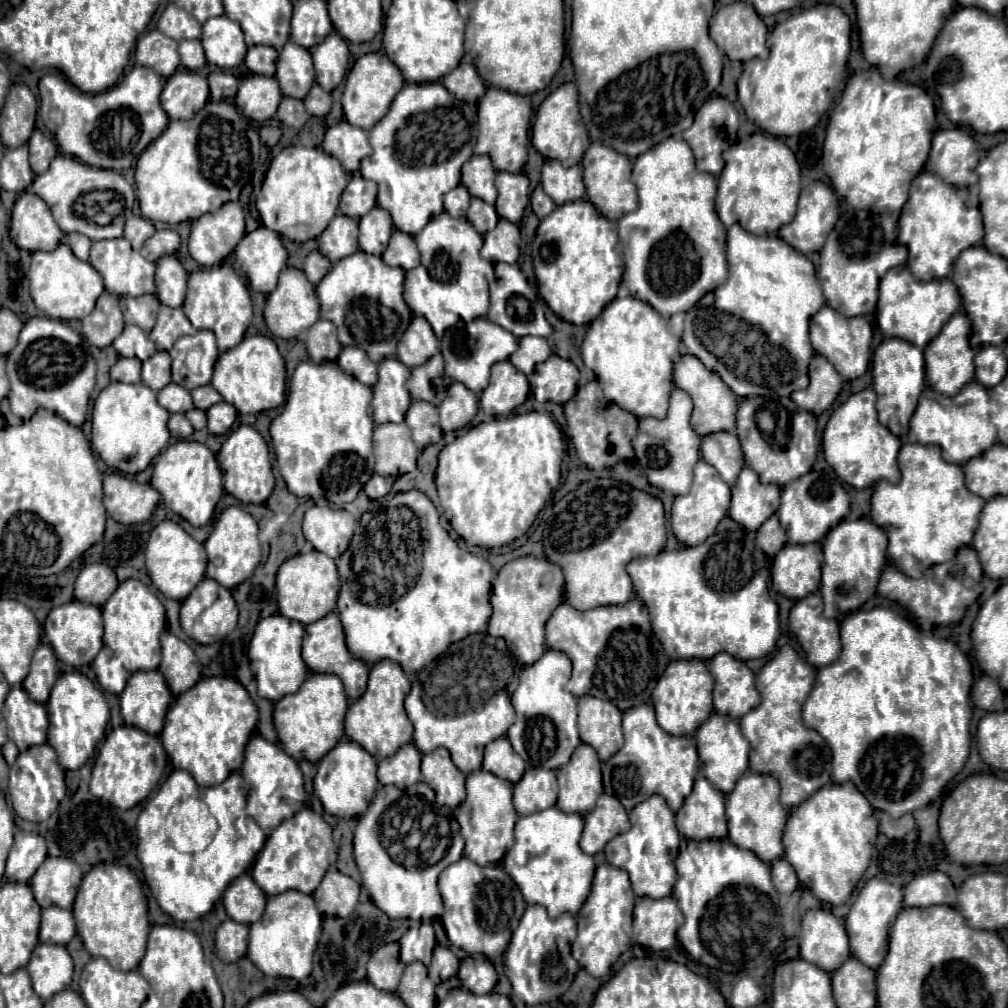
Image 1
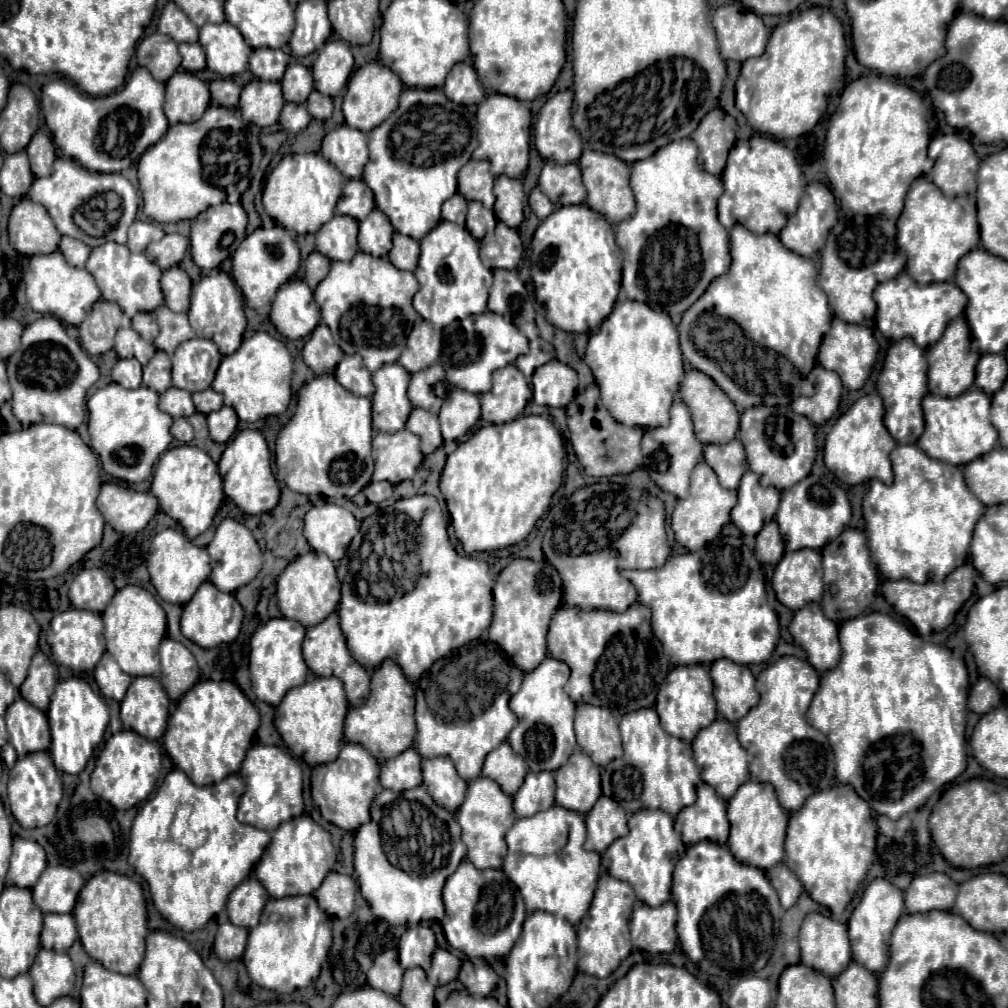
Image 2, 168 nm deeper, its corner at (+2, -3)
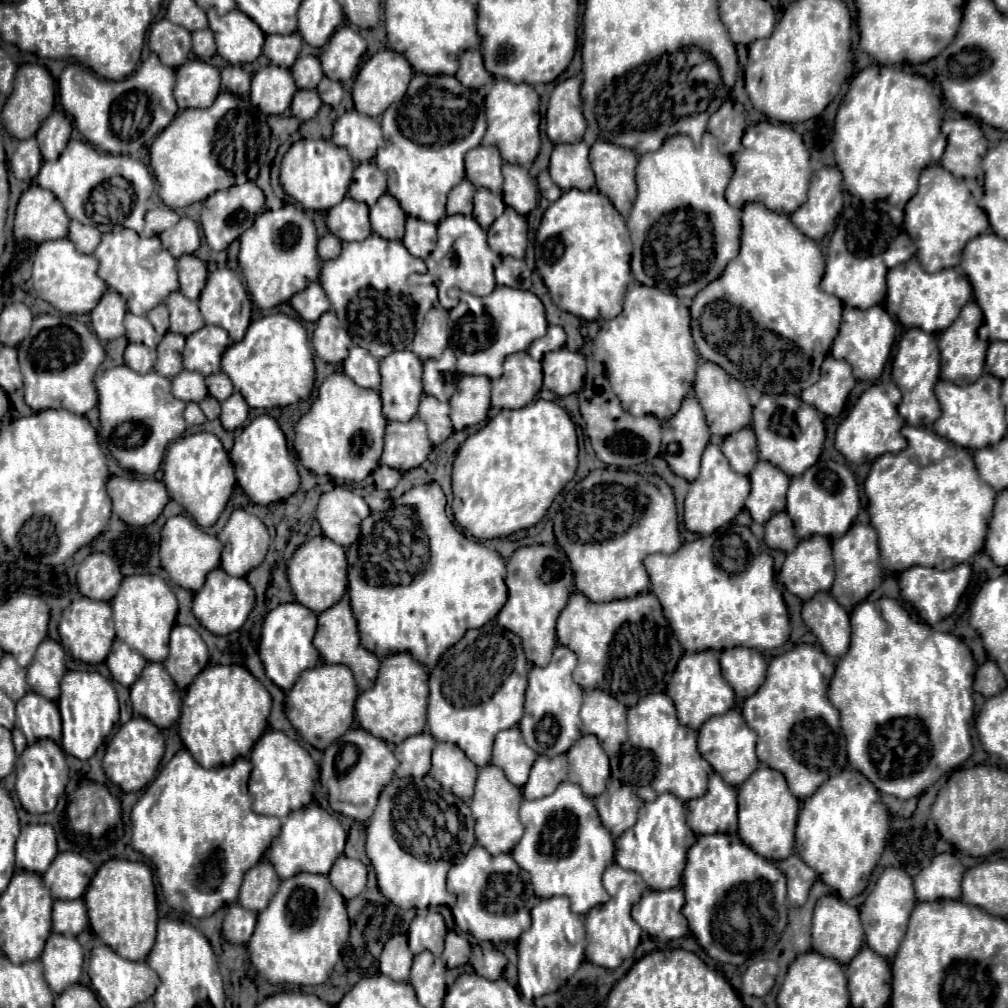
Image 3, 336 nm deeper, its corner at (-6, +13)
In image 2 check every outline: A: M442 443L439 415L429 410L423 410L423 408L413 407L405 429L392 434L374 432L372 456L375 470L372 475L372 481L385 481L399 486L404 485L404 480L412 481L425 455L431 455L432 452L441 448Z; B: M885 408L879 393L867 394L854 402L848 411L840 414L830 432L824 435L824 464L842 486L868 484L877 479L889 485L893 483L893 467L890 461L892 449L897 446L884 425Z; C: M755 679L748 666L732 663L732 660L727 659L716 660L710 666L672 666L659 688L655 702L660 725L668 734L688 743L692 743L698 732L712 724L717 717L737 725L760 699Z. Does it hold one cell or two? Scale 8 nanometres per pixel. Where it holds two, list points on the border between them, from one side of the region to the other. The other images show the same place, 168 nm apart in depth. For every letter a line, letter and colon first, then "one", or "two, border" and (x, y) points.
A: two, border (405, 429), (407, 428), (419, 440), (419, 447), (424, 455)
B: one
C: two, border (708, 666), (707, 670), (711, 678), (716, 713), (719, 716)

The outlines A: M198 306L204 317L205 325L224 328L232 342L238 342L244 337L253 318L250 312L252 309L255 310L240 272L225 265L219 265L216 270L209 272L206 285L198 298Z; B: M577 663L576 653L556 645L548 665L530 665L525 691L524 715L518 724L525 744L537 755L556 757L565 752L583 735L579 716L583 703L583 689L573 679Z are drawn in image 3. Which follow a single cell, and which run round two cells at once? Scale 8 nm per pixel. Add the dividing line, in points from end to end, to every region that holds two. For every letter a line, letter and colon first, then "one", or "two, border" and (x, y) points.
A: one
B: one

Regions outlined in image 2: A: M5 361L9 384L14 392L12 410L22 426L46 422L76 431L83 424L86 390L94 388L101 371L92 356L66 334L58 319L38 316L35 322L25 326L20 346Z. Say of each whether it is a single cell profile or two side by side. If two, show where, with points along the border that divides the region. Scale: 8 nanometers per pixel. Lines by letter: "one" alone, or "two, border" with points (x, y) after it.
A: one

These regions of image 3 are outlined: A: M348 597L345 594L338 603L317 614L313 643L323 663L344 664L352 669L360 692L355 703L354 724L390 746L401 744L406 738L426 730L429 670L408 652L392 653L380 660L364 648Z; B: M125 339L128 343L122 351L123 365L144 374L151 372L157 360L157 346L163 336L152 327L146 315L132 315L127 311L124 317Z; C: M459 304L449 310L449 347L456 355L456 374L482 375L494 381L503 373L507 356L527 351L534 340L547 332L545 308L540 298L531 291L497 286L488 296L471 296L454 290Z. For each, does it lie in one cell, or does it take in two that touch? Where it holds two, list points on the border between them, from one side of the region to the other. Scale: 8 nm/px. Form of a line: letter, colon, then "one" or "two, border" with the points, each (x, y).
A: two, border (380, 660), (374, 682), (369, 688), (360, 692)
B: two, border (128, 343), (144, 343), (155, 350)
C: one

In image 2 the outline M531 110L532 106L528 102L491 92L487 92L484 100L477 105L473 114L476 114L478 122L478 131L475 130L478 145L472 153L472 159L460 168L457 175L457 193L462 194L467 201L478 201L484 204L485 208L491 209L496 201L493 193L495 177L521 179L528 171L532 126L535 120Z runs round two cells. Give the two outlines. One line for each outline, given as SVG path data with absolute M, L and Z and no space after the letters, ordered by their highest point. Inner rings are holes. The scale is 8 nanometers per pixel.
M487 92L484 100L473 112L478 122L478 131L475 130L478 145L472 153L472 159L489 160L490 172L495 177L521 179L528 171L532 145L532 126L535 117L532 116L531 110L532 106L528 102L517 100L513 96Z
M474 160L460 168L457 175L457 193L467 201L478 201L485 208L493 208L496 201L493 193L495 176L490 172L489 160Z

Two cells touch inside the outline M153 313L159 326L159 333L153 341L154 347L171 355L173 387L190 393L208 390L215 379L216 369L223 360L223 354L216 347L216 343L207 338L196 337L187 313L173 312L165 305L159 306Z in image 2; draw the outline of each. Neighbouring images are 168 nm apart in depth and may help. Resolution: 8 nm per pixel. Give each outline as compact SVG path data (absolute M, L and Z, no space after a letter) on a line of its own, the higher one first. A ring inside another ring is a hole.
M165 305L159 306L153 313L159 326L159 333L153 341L157 350L172 355L180 344L196 337L187 313L173 312Z
M194 337L183 342L171 355L173 387L190 393L208 390L221 360L223 354L212 340Z

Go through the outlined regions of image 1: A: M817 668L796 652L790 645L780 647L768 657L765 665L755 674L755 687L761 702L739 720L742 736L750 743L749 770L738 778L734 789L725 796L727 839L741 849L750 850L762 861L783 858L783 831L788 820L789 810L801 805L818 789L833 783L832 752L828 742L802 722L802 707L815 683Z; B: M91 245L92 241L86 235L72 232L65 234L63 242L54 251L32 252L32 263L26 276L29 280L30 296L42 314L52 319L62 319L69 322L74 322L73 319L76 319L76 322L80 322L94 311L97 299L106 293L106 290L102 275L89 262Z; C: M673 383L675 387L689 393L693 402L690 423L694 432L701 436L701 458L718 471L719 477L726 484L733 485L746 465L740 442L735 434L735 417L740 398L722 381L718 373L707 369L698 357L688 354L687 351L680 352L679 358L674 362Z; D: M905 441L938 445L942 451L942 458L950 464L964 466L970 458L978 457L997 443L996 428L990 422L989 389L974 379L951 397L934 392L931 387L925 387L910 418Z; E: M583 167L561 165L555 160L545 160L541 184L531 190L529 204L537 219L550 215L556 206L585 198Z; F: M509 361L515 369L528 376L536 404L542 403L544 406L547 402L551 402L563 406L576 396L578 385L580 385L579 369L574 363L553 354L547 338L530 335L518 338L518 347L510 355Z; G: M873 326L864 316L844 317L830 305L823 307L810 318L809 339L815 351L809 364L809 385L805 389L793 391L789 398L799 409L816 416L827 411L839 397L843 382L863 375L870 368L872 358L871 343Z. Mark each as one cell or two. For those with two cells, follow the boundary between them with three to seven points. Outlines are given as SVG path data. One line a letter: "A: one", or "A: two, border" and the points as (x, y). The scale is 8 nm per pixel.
A: two, border (748, 771), (771, 773), (777, 779), (779, 785), (778, 799), (788, 810)
B: two, border (63, 242), (76, 256), (88, 261)
C: two, border (734, 433), (721, 430), (709, 432), (701, 436)
D: one
E: two, border (541, 184), (542, 190), (557, 205)
F: two, border (552, 354), (542, 362), (539, 362), (528, 377)
G: two, border (815, 354), (821, 354), (844, 380)

